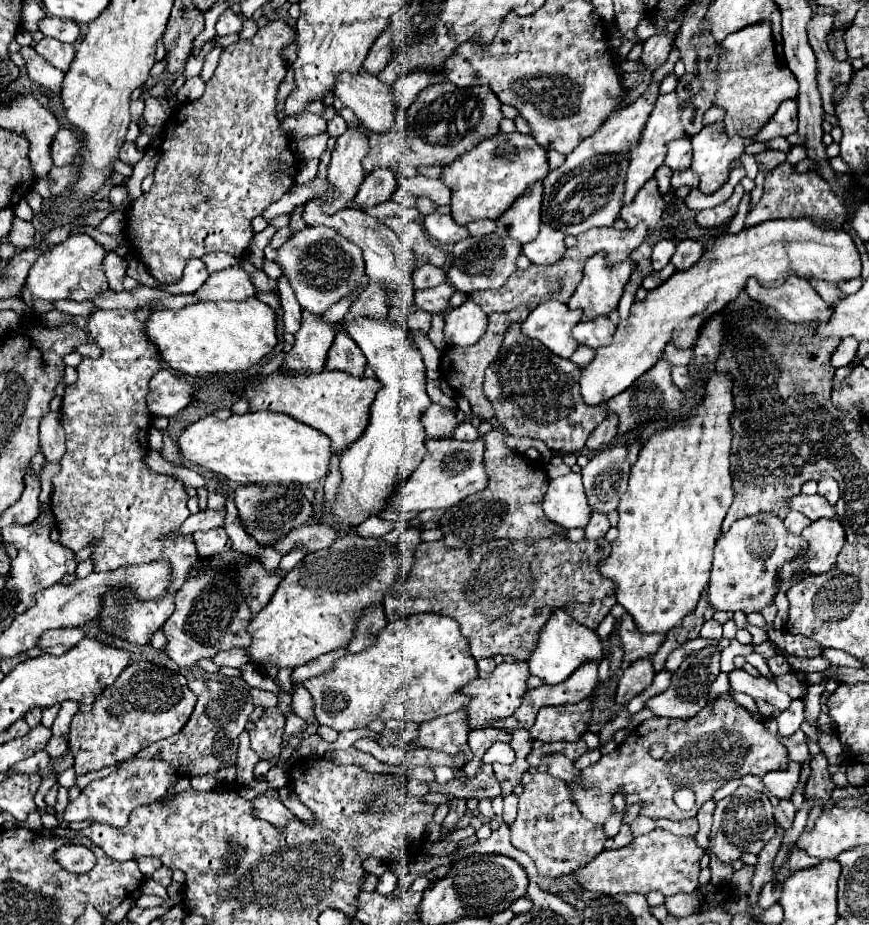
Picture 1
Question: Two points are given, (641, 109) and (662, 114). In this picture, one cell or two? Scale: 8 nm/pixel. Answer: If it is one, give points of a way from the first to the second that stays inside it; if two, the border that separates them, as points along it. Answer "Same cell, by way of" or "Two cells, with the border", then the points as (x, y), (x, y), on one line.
Two cells, with the border (625, 187), (626, 172), (630, 163), (630, 148), (640, 143), (642, 132), (645, 130), (645, 125), (660, 95)

